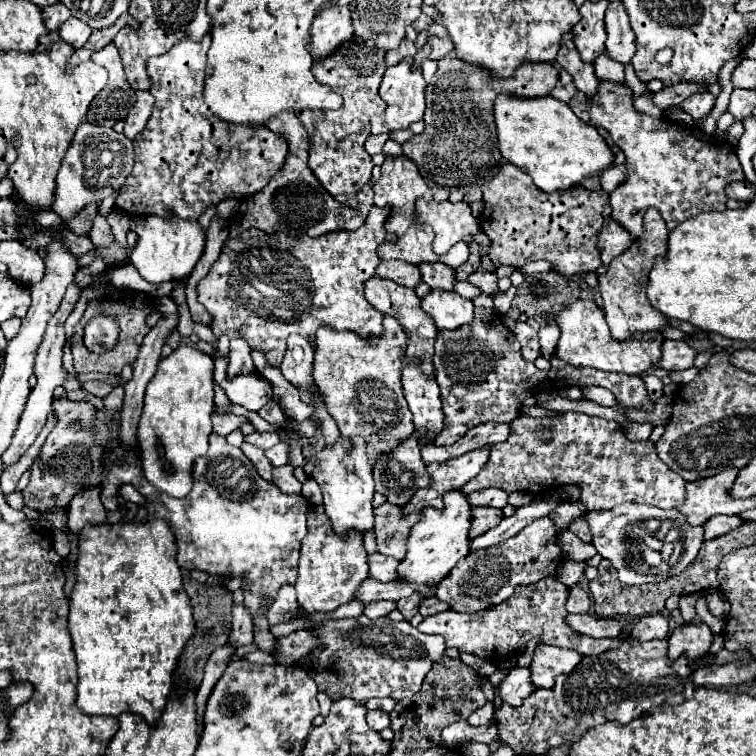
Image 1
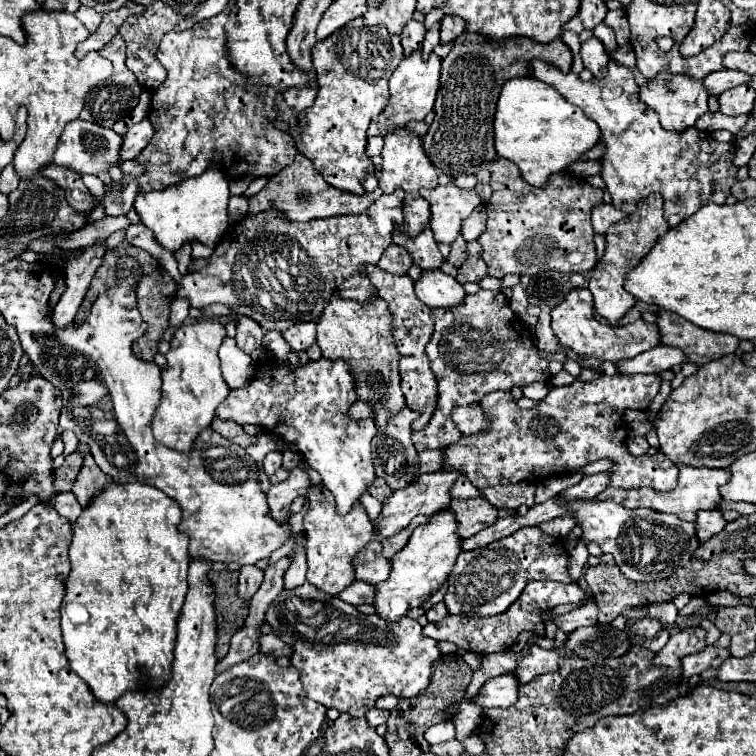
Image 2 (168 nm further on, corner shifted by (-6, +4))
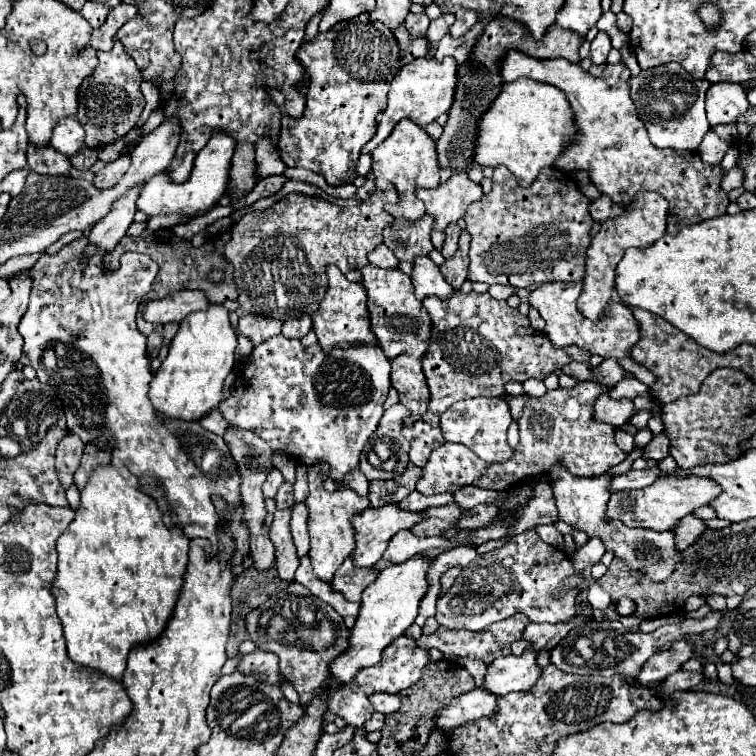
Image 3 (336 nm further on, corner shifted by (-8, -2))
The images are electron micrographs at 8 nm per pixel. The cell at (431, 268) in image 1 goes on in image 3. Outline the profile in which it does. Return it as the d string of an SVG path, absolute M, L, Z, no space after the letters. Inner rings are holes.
M424 214L420 220L396 218L392 224L384 226L384 244L396 254L398 260L416 258L418 254L428 254L434 246L430 242L434 218Z

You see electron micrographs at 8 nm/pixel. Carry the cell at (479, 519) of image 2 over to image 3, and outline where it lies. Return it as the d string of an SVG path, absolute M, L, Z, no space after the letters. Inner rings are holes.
M458 504L448 506L436 506L424 510L424 518L416 522L410 532L418 536L440 536L444 530L454 526L462 514L462 508Z

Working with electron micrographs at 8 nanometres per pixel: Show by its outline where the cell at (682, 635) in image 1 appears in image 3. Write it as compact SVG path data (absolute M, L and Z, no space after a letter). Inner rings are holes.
M678 640L668 650L660 650L658 654L654 654L654 658L650 658L640 668L640 674L636 676L636 680L640 684L650 684L650 682L656 682L656 680L664 680L672 672L680 670L680 666L690 658L692 658L692 644L688 644L684 640Z

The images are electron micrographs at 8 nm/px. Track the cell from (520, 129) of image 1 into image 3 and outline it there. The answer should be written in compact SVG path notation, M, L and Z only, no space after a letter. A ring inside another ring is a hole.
M516 78L514 82L502 84L502 90L496 96L496 100L478 120L478 138L476 138L472 156L474 156L474 162L480 166L492 166L492 168L500 166L500 164L506 166L516 176L518 184L522 188L526 188L534 182L540 168L552 166L556 162L562 148L570 142L570 138L574 134L576 134L576 128L572 126L572 110L560 88L530 80L530 78Z

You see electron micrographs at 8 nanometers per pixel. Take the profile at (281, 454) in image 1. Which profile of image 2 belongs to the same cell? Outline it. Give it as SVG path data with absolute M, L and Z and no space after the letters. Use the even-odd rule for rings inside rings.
M278 450L268 452L262 464L264 464L266 474L268 474L268 476L272 476L272 474L274 474L274 472L276 472L276 470L282 466L282 452L278 452Z

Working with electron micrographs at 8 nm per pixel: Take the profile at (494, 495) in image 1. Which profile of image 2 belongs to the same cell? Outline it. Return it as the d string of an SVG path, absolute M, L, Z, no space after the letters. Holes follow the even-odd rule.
M464 476L460 480L456 480L454 488L452 488L452 498L460 498L460 500L466 500L466 498L482 498L484 494L474 488L472 484L468 484L468 480L464 480Z

